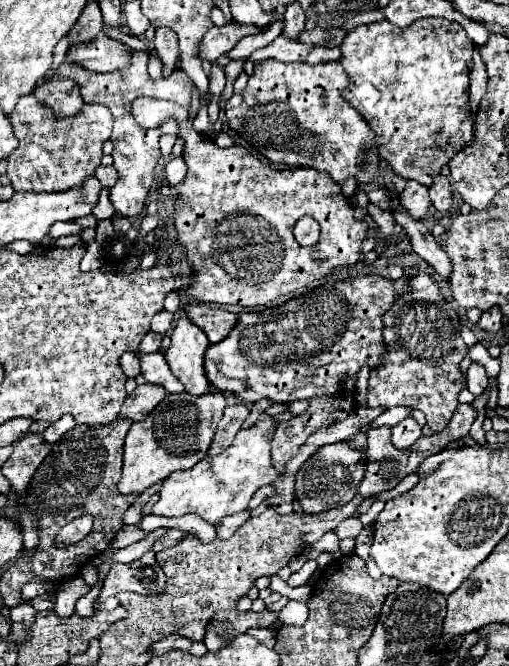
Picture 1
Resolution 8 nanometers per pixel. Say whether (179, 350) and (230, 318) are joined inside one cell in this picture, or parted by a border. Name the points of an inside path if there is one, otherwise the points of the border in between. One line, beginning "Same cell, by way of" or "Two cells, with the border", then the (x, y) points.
Two cells, with the border (187, 314), (193, 324), (196, 324), (205, 331), (210, 344)

